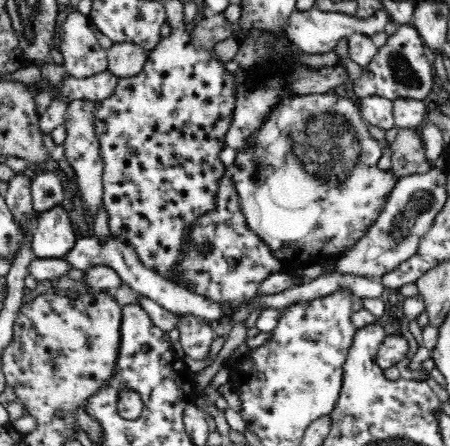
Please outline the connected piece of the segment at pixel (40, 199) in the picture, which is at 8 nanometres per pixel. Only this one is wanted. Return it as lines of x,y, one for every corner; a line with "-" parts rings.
39,172
30,184
33,210
44,212
61,205
65,197
61,180
56,173

